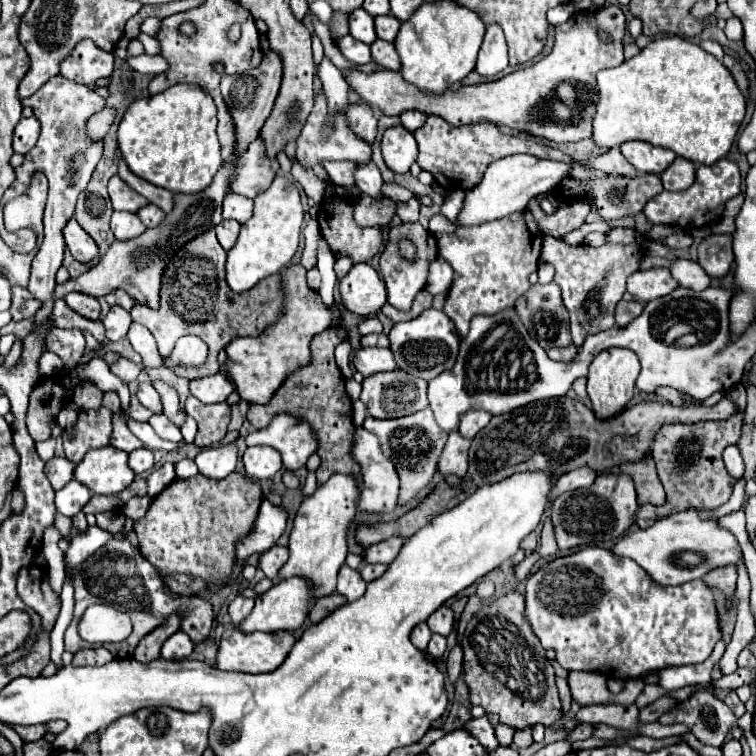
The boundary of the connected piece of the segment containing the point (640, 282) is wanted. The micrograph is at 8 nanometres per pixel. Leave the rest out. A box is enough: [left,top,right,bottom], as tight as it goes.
[628,268,678,302]

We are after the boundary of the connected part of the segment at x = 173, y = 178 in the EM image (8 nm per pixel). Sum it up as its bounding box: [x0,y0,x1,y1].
[118,84,222,194]

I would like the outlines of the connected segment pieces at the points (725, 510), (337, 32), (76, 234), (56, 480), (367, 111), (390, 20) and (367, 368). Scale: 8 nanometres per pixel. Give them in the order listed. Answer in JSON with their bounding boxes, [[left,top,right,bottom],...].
[[700,479,747,518],[330,12,348,36],[64,218,98,262],[44,456,76,490],[346,104,376,144],[374,14,400,42],[354,348,394,376]]

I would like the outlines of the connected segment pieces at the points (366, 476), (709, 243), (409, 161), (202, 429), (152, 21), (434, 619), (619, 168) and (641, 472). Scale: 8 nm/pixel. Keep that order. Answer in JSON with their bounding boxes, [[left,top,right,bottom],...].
[[350,426,398,514],[698,234,734,278],[382,126,418,172],[184,396,230,448],[140,17,161,37],[426,606,454,636],[588,148,636,176],[620,460,666,504]]

